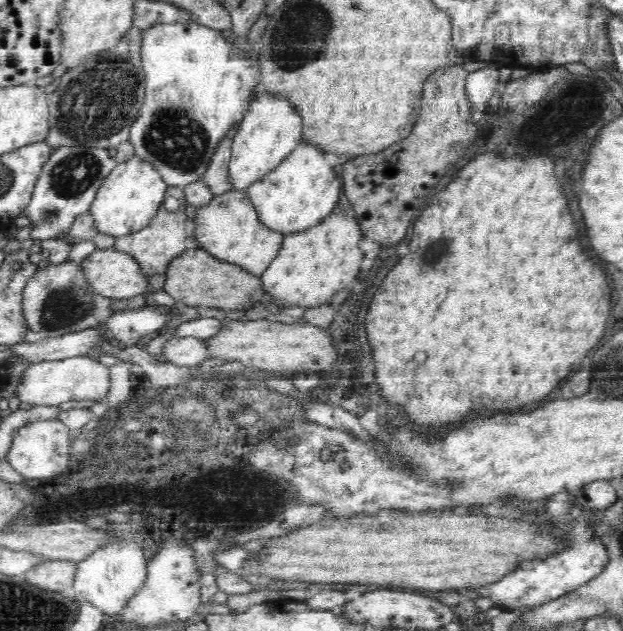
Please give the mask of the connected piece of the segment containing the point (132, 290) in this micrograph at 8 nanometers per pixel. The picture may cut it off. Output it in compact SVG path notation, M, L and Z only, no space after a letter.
M117 247L96 248L93 254L83 261L83 267L87 279L92 283L96 292L109 296L110 298L130 299L150 289L150 274L142 270L141 262L126 250L118 250Z

